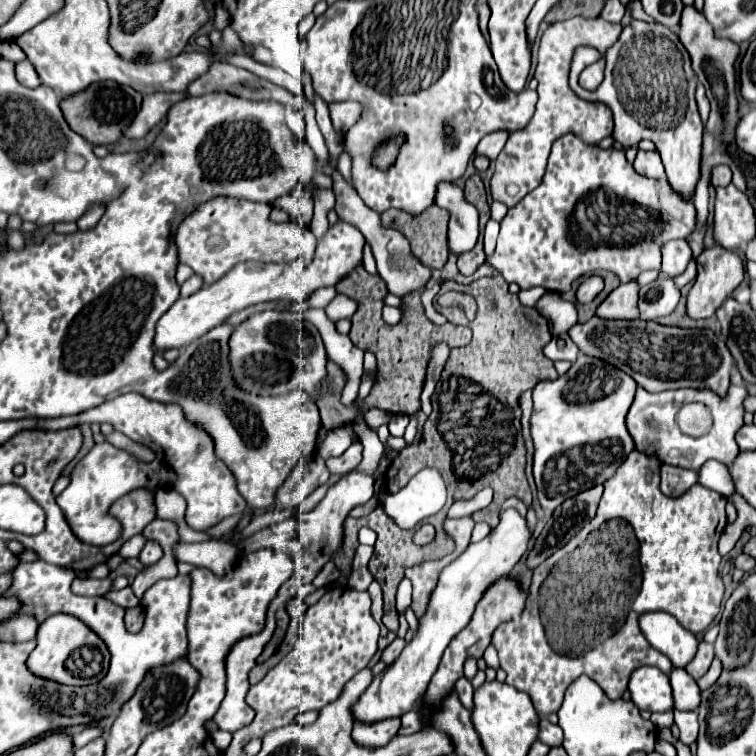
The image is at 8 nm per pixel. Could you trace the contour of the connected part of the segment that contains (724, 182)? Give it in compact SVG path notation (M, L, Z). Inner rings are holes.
M714 166L712 170L712 186L718 188L718 186L728 186L732 180L732 172L728 166Z

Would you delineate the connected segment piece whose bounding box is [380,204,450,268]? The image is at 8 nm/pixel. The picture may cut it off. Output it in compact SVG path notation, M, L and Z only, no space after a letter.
M438 206L426 208L422 214L408 214L404 210L386 210L380 214L382 226L386 220L394 220L392 226L400 228L400 232L408 238L412 246L412 254L430 268L444 266L444 230L448 224L448 210Z

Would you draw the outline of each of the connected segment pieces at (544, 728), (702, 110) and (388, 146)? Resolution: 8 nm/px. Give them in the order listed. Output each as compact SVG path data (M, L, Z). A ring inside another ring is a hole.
M542 718L540 720L540 742L544 742L546 746L562 746L562 740L564 740L564 734L562 734L562 728L556 726L556 724L550 724L548 718Z
M704 86L696 88L696 102L698 102L698 111L700 116L702 116L702 122L706 124L708 122L708 112L710 112L710 102L704 96Z
M396 134L396 136L386 138L372 152L370 164L376 166L378 170L388 170L388 166L392 166L396 162L396 156L398 156L398 150L400 150L402 144L404 144L404 134Z

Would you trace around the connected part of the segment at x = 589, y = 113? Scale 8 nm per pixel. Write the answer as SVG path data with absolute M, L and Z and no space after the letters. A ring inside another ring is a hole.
M580 16L572 20L564 20L564 22L554 22L548 26L548 30L542 34L542 40L540 40L538 66L534 72L534 78L538 80L538 96L540 96L536 111L530 124L524 130L510 134L504 146L506 156L498 156L494 162L496 172L490 182L494 200L504 202L508 208L512 208L530 190L534 190L544 176L546 158L556 138L568 132L574 132L582 136L588 144L598 144L602 138L612 134L614 122L612 122L612 112L608 110L608 106L602 102L586 102L578 98L568 86L568 74L570 74L570 64L578 46L590 46L590 48L596 48L598 52L606 52L618 40L620 32L622 32L622 24L610 24L602 18L588 20Z

